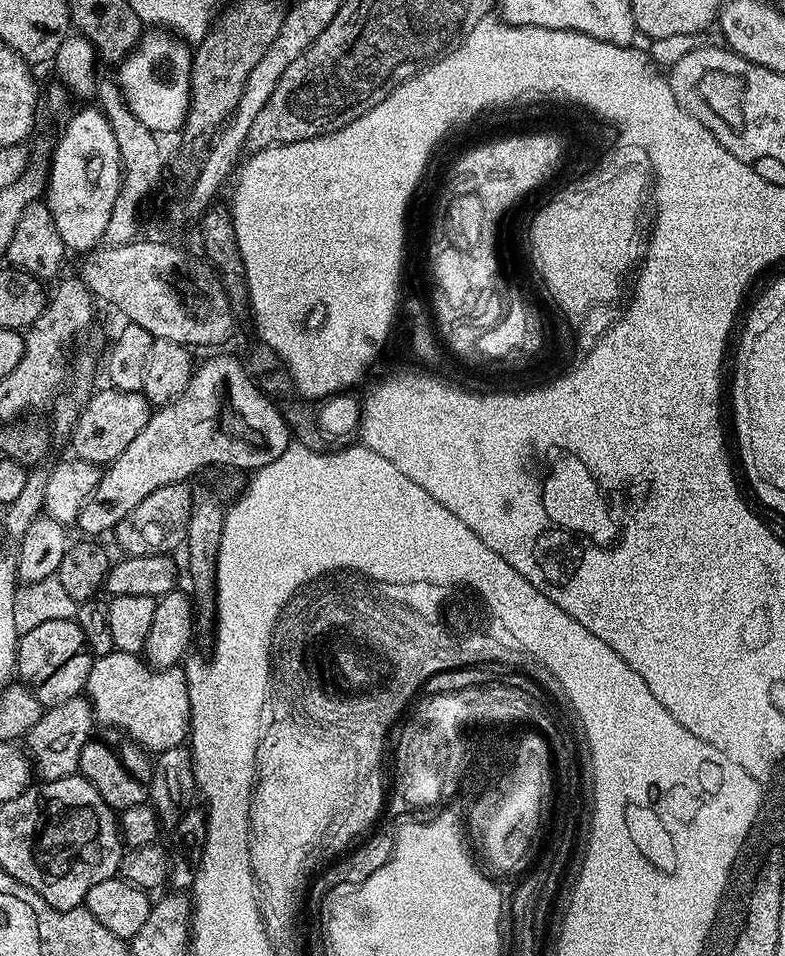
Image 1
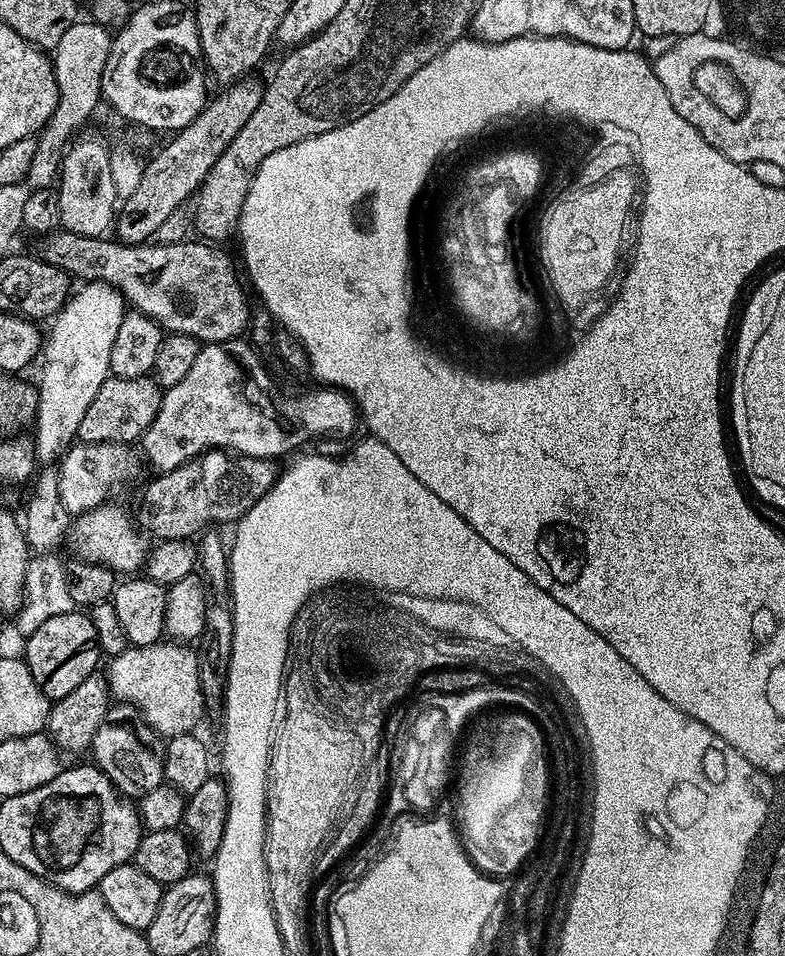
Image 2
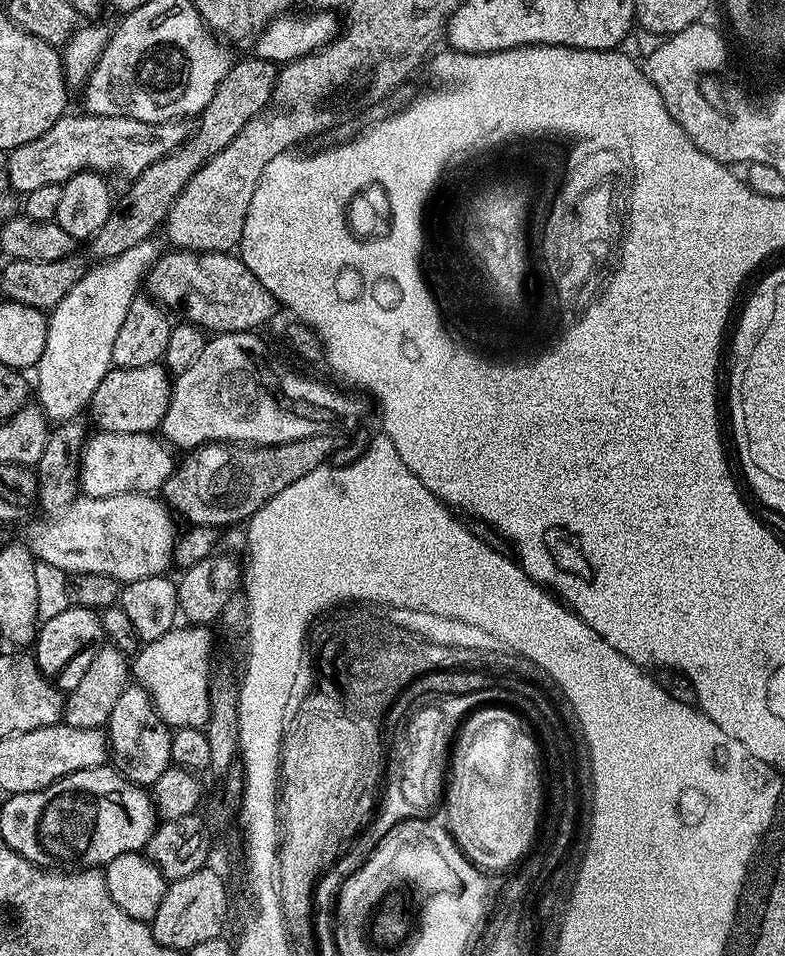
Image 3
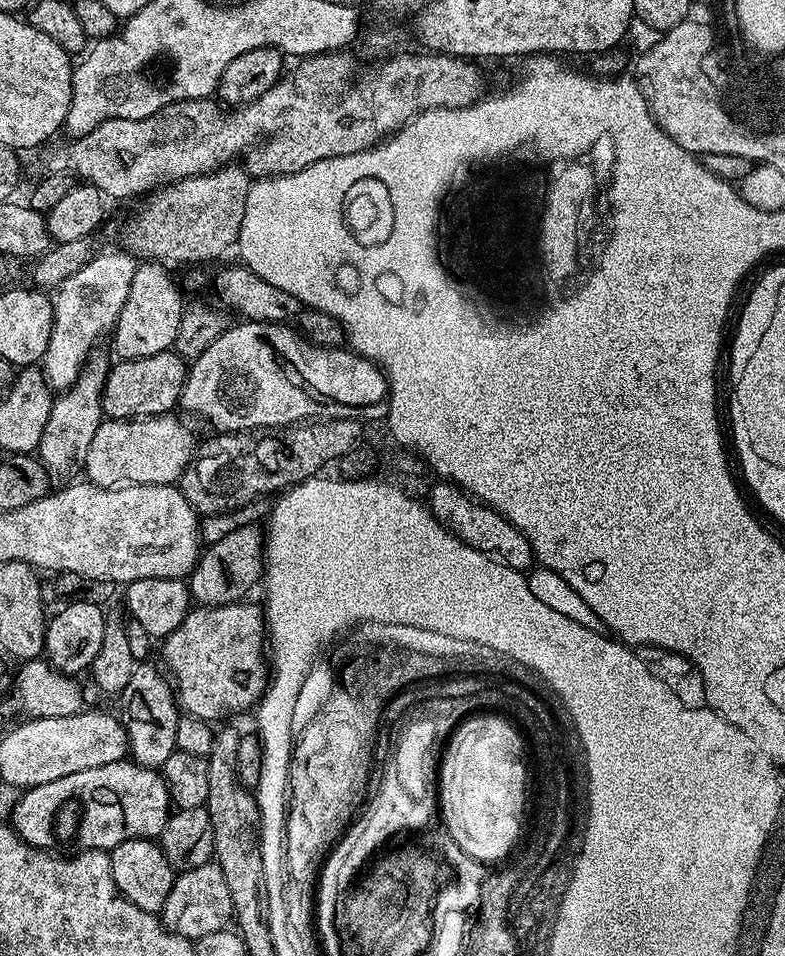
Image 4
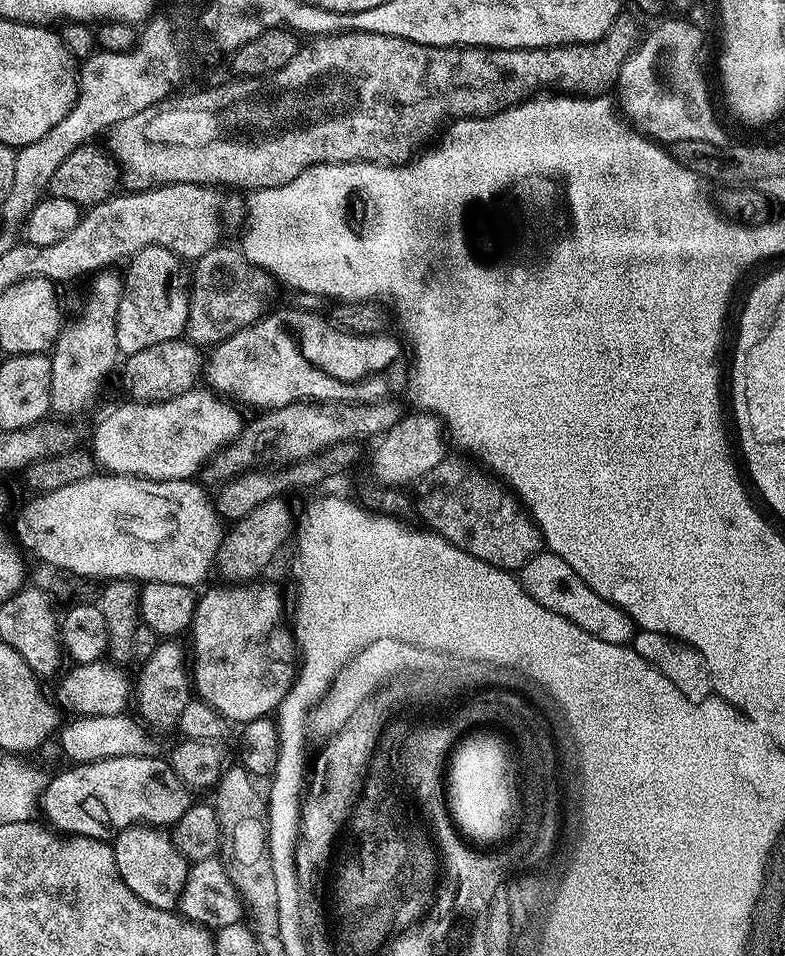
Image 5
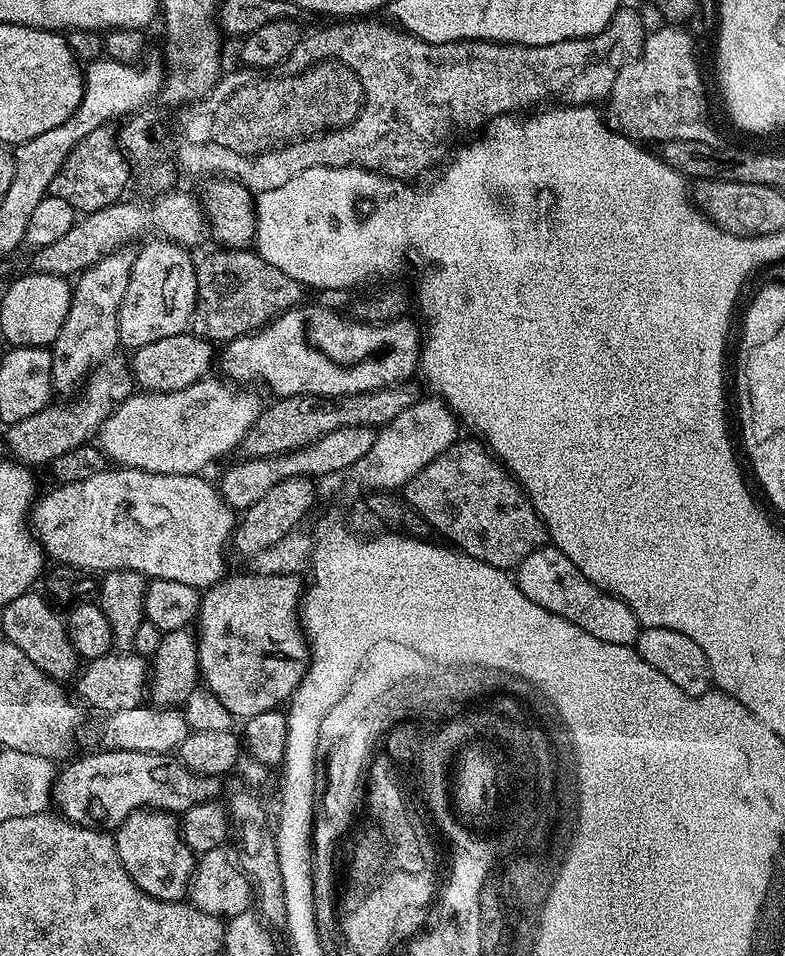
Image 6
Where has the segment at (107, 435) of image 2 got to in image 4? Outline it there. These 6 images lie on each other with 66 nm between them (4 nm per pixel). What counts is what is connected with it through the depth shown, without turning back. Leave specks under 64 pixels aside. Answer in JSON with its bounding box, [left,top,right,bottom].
[104,350,189,420]

